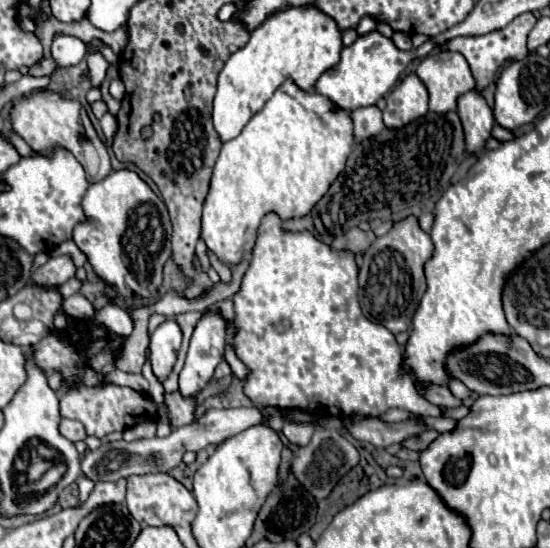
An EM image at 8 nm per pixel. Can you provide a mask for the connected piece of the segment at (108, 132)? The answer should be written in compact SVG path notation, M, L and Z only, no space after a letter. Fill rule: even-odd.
M106 113L106 115L100 119L100 125L102 125L102 131L104 131L106 145L112 147L112 143L114 143L114 135L116 135L116 131L118 131L118 123L116 123L116 119L114 119L110 113Z

